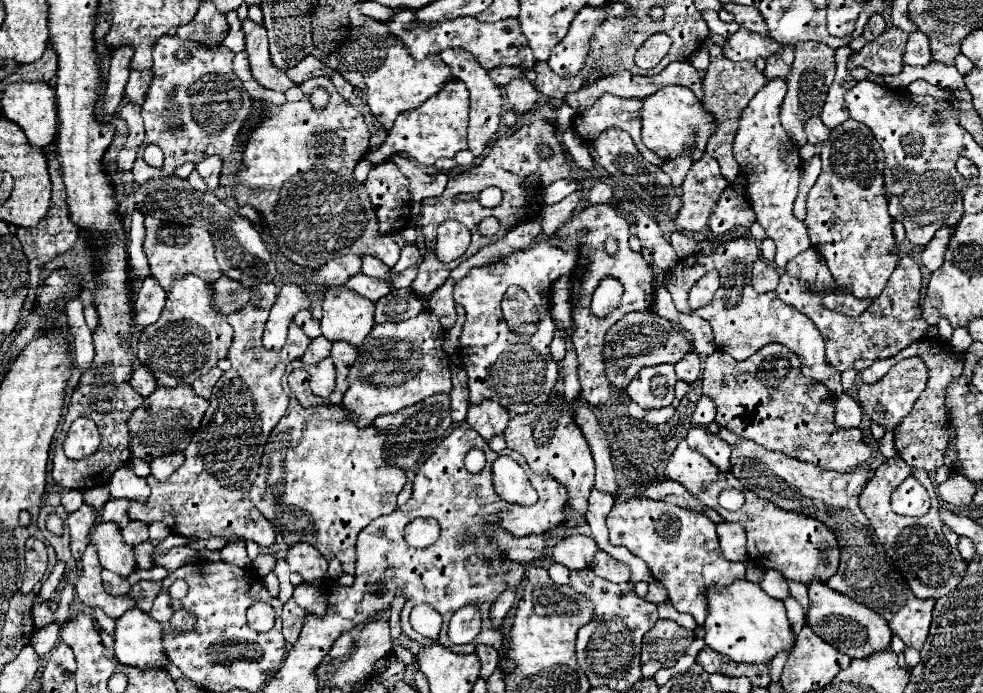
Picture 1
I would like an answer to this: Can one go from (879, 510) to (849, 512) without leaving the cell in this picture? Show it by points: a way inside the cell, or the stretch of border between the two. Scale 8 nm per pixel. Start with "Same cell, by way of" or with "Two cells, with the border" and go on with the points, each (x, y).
Two cells, with the border (874, 471), (874, 476), (867, 482), (867, 485), (860, 493), (858, 503), (863, 514), (869, 519), (874, 533), (885, 550)

